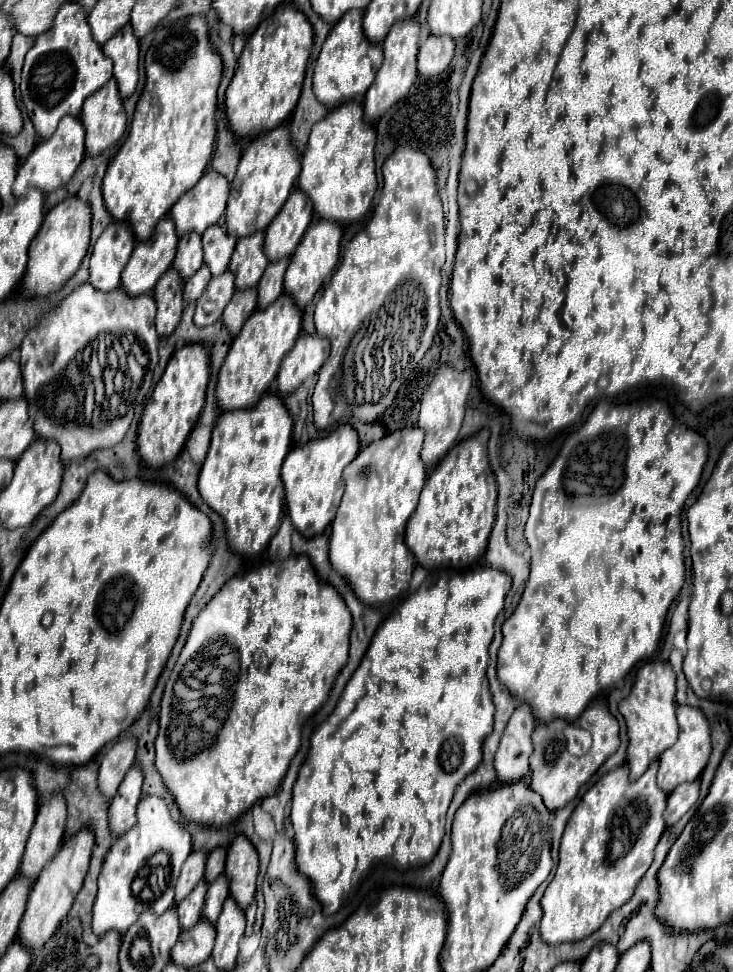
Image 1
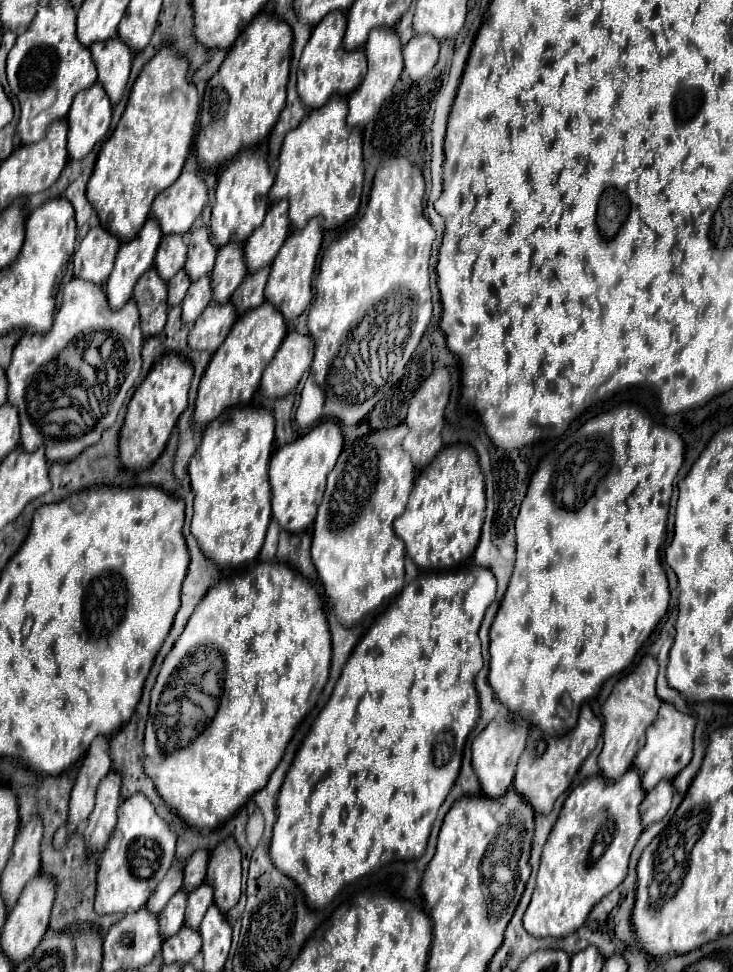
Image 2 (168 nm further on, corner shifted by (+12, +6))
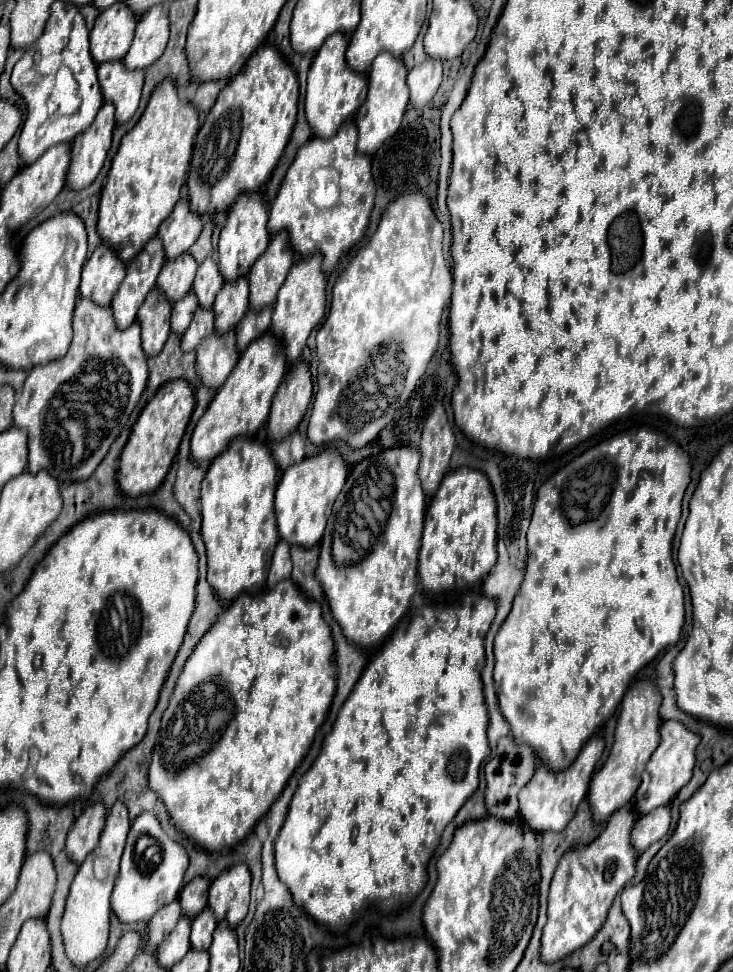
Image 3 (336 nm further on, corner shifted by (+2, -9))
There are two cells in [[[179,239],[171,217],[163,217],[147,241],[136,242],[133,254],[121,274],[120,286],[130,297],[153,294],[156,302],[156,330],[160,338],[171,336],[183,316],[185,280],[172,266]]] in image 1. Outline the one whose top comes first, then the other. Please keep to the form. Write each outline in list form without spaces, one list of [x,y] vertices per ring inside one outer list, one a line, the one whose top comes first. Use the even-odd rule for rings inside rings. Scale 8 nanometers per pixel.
[[[168,215],[158,221],[147,241],[136,242],[133,254],[131,254],[127,266],[123,268],[120,283],[130,297],[152,294],[159,278],[167,269],[171,268],[173,260],[175,260],[179,239],[178,231]]]
[[[171,266],[157,281],[153,298],[156,302],[156,330],[160,338],[173,334],[181,322],[184,310],[184,286],[182,275]]]

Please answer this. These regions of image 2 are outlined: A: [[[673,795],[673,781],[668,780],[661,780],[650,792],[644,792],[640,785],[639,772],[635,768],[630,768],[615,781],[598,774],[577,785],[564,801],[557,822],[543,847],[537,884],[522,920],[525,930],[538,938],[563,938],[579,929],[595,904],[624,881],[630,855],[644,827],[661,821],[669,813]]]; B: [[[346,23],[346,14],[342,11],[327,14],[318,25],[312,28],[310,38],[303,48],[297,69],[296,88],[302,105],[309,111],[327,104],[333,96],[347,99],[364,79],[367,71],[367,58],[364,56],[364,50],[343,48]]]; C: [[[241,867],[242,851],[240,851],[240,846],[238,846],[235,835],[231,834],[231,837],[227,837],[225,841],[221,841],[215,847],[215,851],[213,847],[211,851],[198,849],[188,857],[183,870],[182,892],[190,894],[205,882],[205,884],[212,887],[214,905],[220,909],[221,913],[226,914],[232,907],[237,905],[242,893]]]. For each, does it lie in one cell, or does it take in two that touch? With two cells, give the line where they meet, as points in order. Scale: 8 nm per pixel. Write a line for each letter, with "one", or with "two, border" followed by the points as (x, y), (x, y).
A: two, border (646, 792), (638, 806), (641, 823), (644, 826)
B: one
C: two, border (210, 851), (207, 866), (204, 881)

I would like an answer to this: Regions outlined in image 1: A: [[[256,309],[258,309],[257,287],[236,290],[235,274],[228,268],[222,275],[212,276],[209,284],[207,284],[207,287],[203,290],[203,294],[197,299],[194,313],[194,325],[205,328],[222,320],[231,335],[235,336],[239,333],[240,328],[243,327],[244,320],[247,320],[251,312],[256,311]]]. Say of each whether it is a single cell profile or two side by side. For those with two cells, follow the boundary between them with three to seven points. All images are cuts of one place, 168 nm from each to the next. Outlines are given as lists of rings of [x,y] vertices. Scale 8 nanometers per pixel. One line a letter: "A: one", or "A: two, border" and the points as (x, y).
A: two, border (235, 289), (230, 301), (222, 310), (222, 319)

